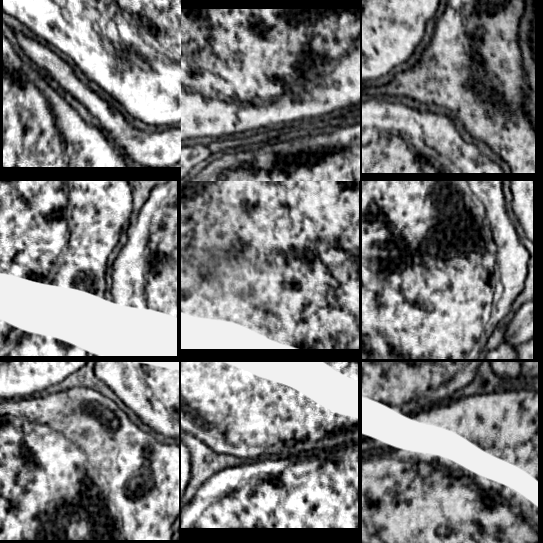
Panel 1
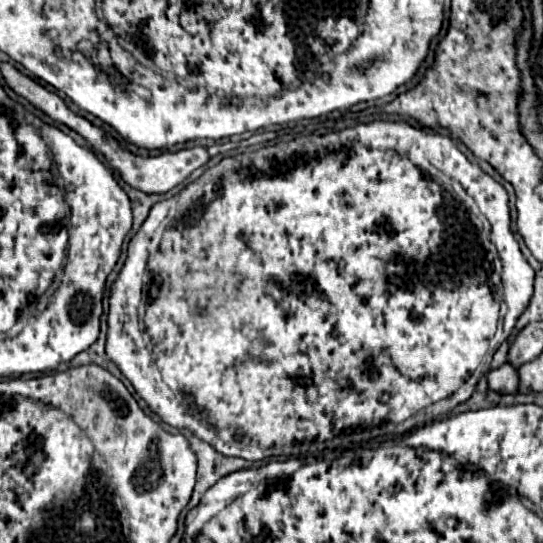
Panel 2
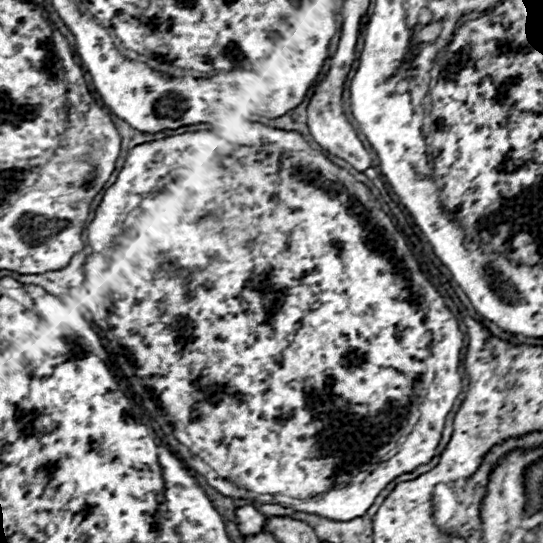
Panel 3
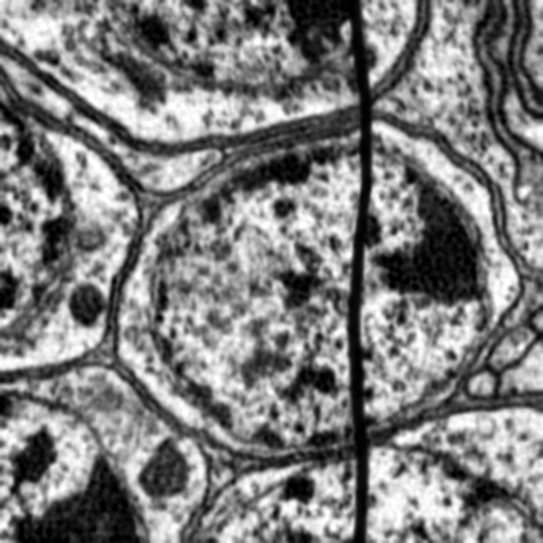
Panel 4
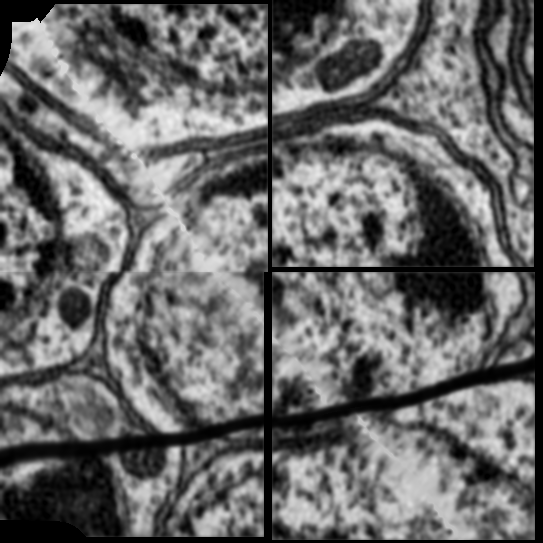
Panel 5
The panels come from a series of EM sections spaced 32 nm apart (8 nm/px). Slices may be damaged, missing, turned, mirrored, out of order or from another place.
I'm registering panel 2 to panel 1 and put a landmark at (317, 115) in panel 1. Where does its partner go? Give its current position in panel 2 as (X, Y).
(316, 116)

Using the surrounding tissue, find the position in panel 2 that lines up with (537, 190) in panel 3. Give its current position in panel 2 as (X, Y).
(287, 0)

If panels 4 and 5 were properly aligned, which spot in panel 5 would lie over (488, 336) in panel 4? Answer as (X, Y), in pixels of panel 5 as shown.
(494, 346)

